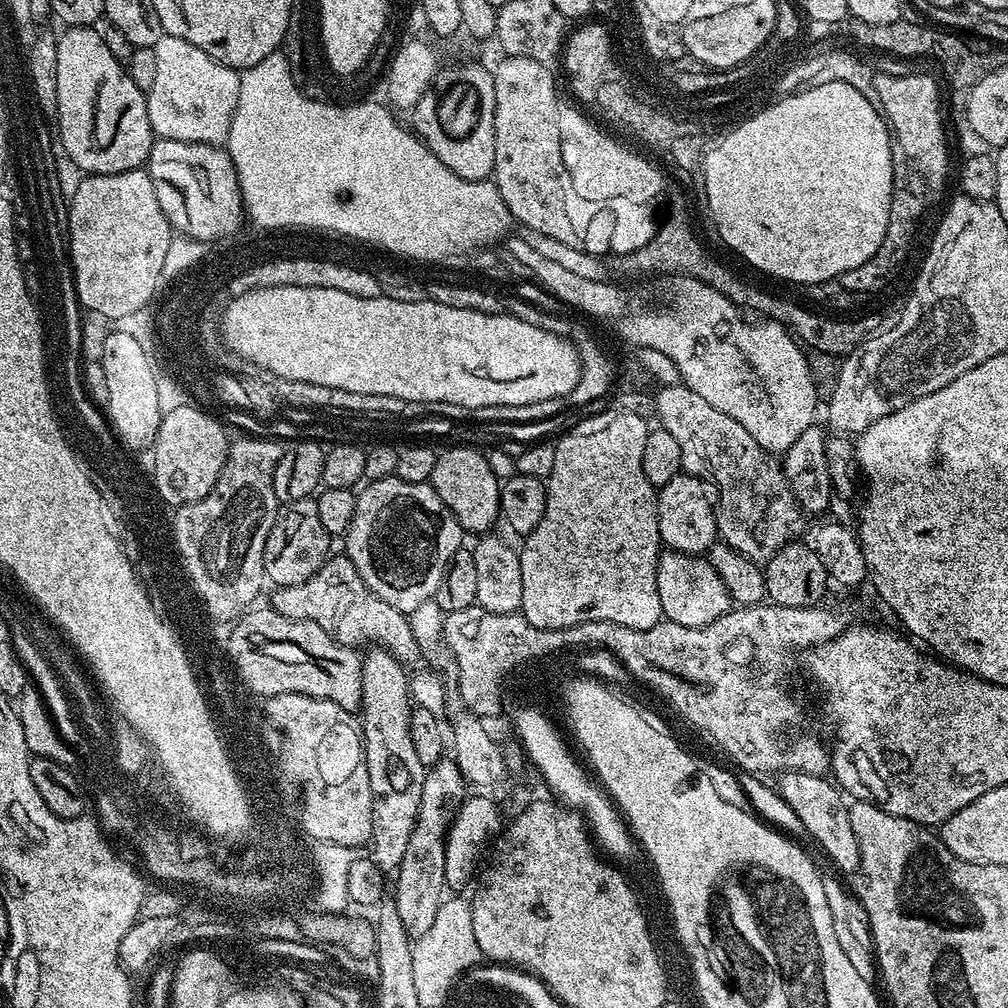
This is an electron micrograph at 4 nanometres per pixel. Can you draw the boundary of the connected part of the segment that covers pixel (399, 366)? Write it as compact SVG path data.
M318 286L255 288L249 292L241 292L227 302L229 304L222 308L219 329L230 351L282 378L308 382L319 388L334 387L337 390L353 391L354 394L388 395L395 400L410 402L450 403L473 410L486 406L526 406L527 403L542 402L544 399L560 399L561 396L570 394L570 390L574 390L574 386L578 386L580 381L580 353L575 343L572 345L563 335L538 330L538 326L530 326L530 322L503 311L486 314L478 310L450 306L441 299L400 302L381 294L372 298L358 298L341 290L319 289Z

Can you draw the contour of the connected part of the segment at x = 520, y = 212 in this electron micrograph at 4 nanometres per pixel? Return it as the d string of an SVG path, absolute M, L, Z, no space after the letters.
M504 56L497 62L496 68L491 69L494 78L494 98L496 99L496 113L494 114L494 170L491 179L494 181L496 189L502 194L502 202L510 210L513 221L517 225L525 224L529 233L554 238L566 246L574 246L574 250L586 252L586 234L590 228L590 222L598 214L610 214L612 216L612 254L627 254L636 252L656 233L658 227L658 216L656 211L660 208L660 199L664 196L664 176L648 160L643 160L640 156L635 156L624 144L619 144L616 140L607 140L604 137L605 129L597 126L571 99L563 100L560 92L556 89L556 80L552 77L553 69L542 62L534 62L534 58L518 58L517 56Z

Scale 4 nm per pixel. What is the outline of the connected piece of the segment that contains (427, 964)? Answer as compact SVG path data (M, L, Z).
M460 894L452 897L454 897L453 900L448 898L441 903L438 914L434 914L430 930L426 930L426 934L415 937L412 944L416 994L432 992L432 988L436 988L436 992L442 994L442 990L446 990L446 986L453 988L464 973L481 963L480 947L474 939L472 901Z

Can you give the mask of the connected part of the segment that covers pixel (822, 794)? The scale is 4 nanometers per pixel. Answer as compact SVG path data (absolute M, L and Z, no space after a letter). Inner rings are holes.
M805 772L779 773L774 788L798 814L805 833L812 835L812 840L841 868L844 872L855 873L860 867L860 851L858 838L854 838L854 830L850 830L849 801L845 793L827 775L815 776Z

